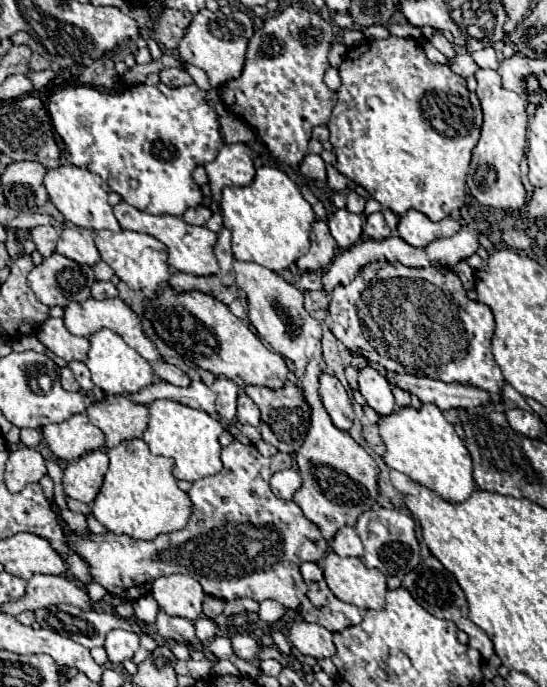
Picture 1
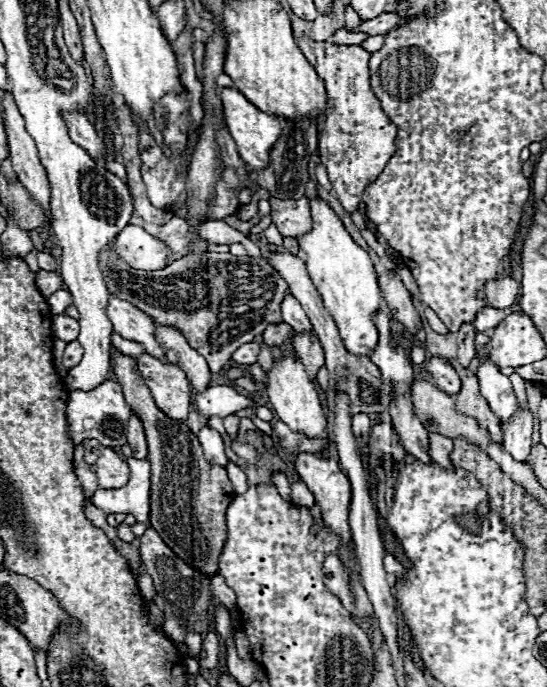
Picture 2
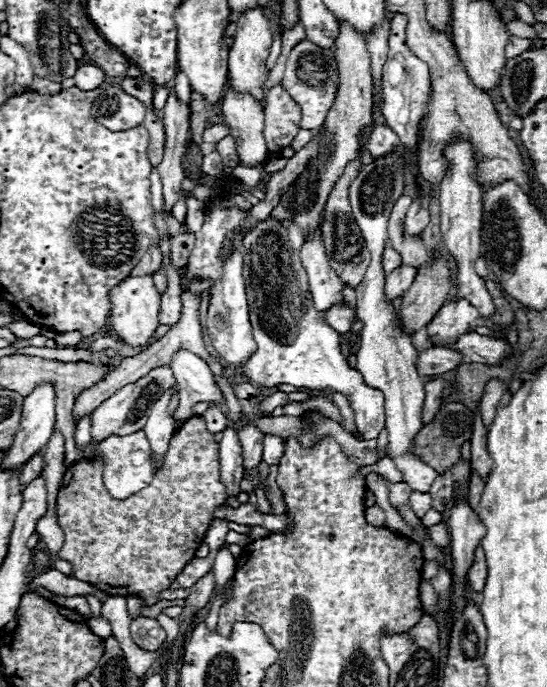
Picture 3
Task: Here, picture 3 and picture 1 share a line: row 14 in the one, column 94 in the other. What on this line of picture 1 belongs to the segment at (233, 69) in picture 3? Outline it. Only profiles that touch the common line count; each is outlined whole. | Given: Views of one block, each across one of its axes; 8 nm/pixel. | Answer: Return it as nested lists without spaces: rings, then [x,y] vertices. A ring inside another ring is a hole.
[[[66,226],[62,230],[56,252],[68,256],[70,260],[76,260],[78,264],[88,266],[94,266],[100,260],[100,252],[94,244],[94,232],[76,226]]]

